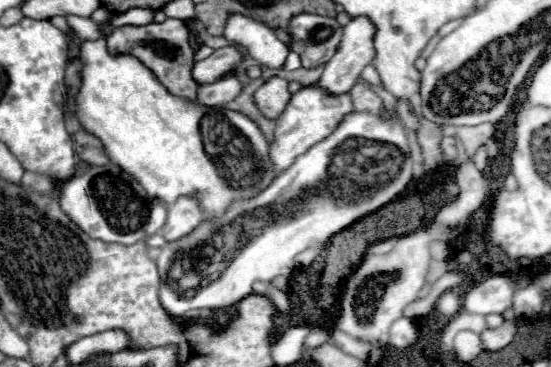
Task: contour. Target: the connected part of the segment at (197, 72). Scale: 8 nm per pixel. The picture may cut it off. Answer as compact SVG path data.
M224 46L218 48L212 56L208 56L202 62L194 64L192 76L198 84L212 84L218 78L226 76L228 72L236 70L244 62L244 52L240 52L236 46Z

